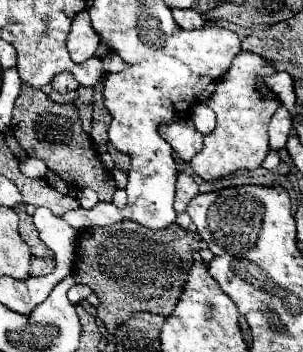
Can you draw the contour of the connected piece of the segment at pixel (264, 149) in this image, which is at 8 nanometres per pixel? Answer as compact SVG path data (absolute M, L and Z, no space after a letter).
M240 51L232 63L232 67L226 73L226 79L214 81L208 87L204 87L204 91L200 93L200 103L208 105L216 117L218 117L218 125L216 129L210 133L210 157L194 157L190 161L194 173L202 179L220 179L226 177L238 169L256 169L260 167L260 163L264 161L266 153L268 153L268 123L272 119L272 115L276 113L276 109L282 105L276 95L264 85L264 77L274 75L276 71L272 67L268 67L268 63L254 53L248 51Z

